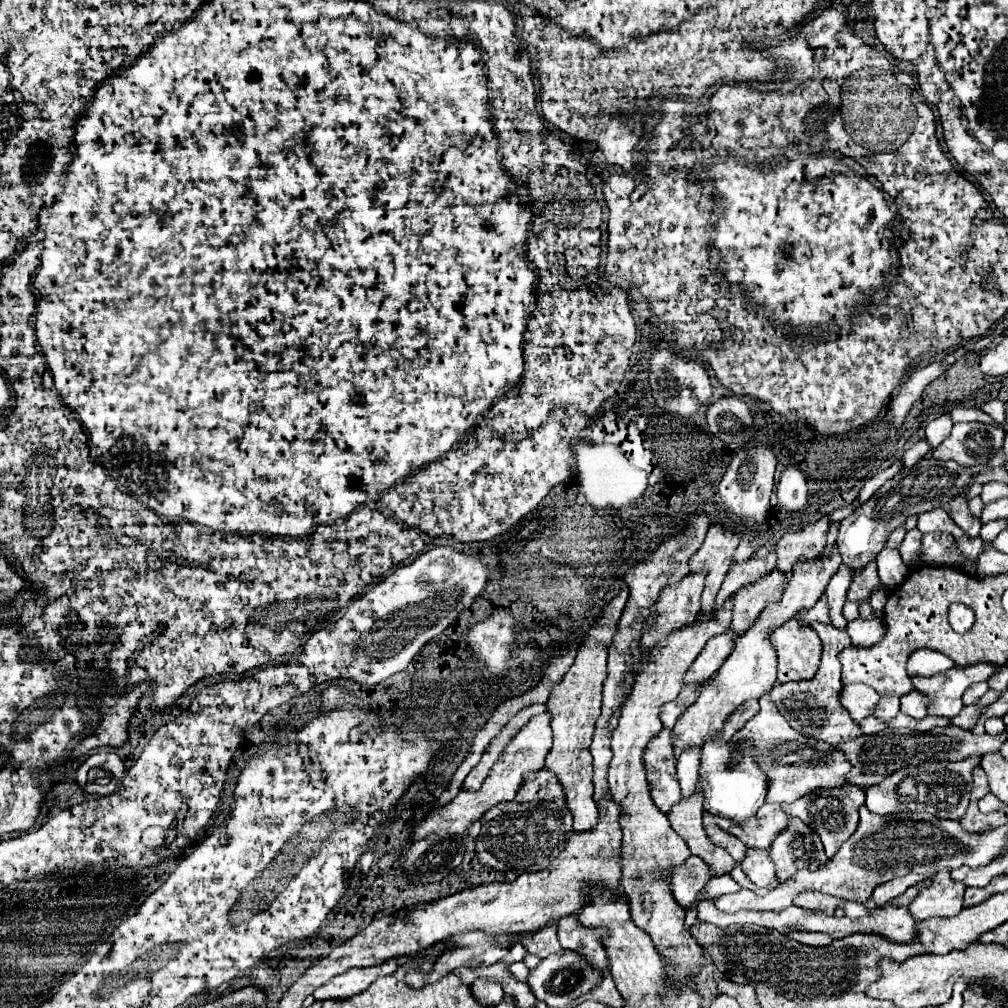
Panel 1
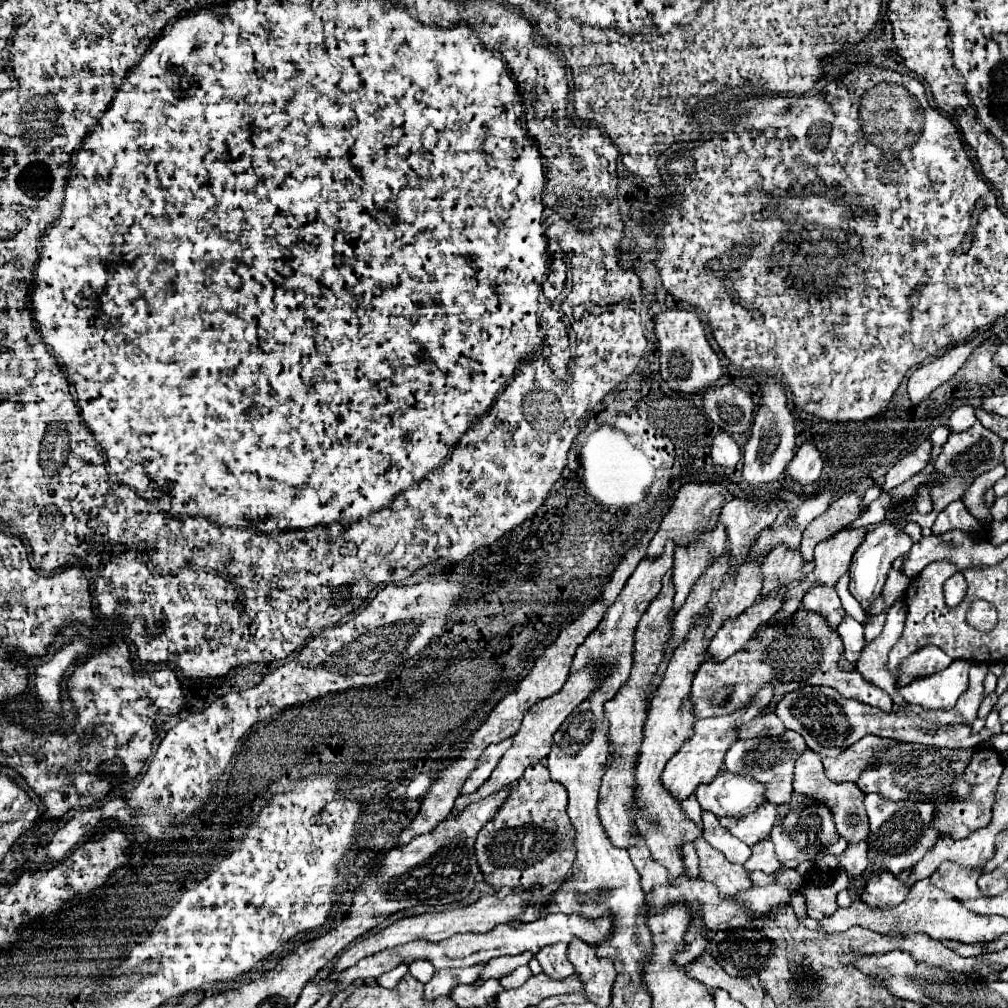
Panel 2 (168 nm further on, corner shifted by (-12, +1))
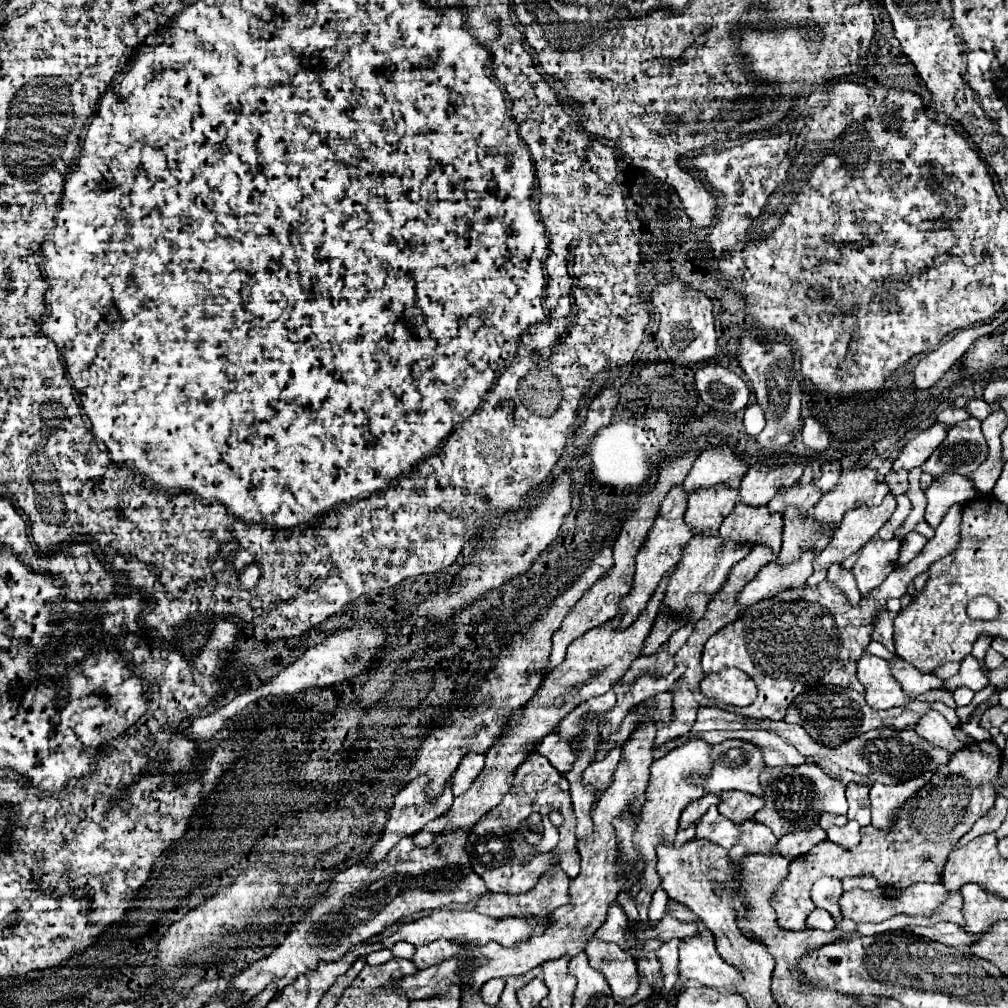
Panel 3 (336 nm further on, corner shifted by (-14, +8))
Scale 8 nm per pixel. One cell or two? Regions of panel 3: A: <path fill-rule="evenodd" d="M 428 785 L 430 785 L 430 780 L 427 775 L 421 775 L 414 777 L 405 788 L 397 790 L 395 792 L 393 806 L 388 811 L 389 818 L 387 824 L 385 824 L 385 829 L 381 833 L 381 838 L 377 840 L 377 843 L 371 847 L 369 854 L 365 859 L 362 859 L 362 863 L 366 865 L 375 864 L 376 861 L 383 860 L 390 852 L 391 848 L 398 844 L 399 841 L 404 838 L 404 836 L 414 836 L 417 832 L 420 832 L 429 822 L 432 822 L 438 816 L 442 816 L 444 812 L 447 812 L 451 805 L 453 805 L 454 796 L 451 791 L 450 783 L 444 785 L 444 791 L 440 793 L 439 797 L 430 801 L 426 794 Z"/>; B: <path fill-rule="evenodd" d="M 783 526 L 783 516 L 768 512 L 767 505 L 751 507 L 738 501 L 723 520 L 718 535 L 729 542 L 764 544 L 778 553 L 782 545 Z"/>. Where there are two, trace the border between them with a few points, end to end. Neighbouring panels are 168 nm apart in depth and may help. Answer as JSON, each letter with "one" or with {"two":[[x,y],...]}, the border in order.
{"A":"one","B":"one"}

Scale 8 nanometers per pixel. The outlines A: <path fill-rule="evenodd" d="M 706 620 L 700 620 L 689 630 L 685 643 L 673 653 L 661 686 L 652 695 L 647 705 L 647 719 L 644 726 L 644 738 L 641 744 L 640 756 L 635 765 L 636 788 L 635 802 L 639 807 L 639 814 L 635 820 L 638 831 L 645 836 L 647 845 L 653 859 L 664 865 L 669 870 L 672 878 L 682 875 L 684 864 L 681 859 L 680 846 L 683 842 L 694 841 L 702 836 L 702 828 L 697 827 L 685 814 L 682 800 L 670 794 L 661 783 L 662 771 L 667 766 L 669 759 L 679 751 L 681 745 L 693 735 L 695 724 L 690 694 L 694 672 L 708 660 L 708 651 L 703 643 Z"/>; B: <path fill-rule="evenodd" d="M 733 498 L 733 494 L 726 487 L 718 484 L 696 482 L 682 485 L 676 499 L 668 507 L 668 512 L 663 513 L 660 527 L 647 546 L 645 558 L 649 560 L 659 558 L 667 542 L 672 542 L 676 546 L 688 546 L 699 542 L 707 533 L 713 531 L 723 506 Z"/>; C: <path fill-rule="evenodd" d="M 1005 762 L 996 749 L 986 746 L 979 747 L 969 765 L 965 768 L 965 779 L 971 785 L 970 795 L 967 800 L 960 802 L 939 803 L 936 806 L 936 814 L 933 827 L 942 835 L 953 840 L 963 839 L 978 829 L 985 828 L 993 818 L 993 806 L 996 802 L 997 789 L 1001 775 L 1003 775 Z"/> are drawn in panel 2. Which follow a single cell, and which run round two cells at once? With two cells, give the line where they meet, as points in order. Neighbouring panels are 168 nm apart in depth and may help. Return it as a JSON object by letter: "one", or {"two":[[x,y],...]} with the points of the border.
{"A":"one","B":"one","C":"one"}

